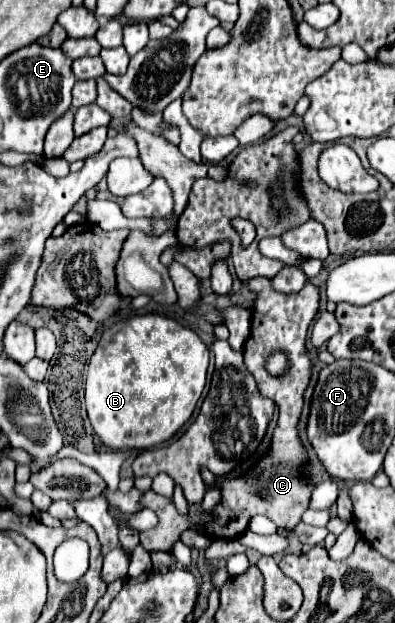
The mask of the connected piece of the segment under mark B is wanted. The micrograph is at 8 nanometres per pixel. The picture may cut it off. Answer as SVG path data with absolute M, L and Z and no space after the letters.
M147 313L117 321L102 333L86 373L86 409L96 435L110 449L148 449L166 443L192 417L206 385L206 369L208 347L174 319Z

